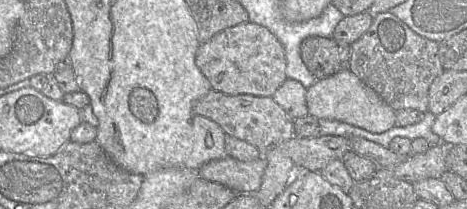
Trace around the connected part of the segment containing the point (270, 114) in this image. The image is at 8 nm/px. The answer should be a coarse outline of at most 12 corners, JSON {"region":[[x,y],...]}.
{"region":[[211,89],[193,104],[261,151],[294,137],[272,97]]}

